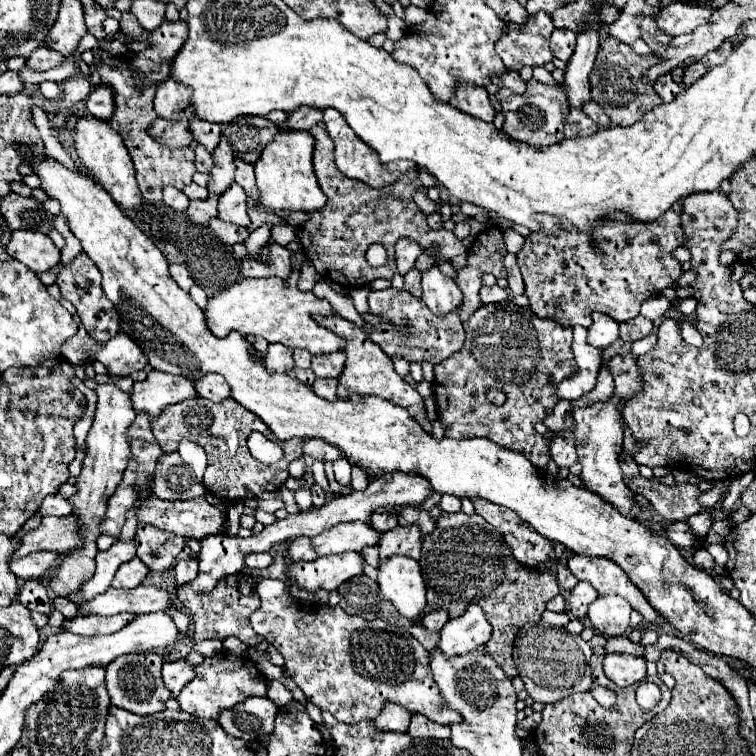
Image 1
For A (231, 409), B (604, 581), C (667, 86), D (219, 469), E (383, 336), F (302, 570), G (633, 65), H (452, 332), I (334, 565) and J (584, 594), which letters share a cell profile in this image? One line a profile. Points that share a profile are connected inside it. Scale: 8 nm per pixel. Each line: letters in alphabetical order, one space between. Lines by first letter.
A D
B
C
E H
F I
G
J

